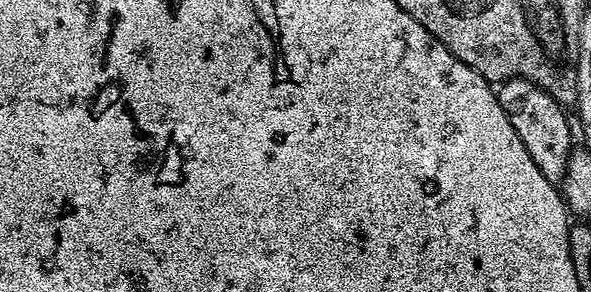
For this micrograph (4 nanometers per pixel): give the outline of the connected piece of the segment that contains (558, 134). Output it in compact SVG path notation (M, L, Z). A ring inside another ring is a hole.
M507 80L496 89L499 106L503 106L503 114L515 126L515 134L519 134L523 146L527 146L527 154L531 154L531 162L543 170L547 179L560 182L565 176L567 158L575 141L569 133L569 120L565 117L566 109L547 90L529 80Z

